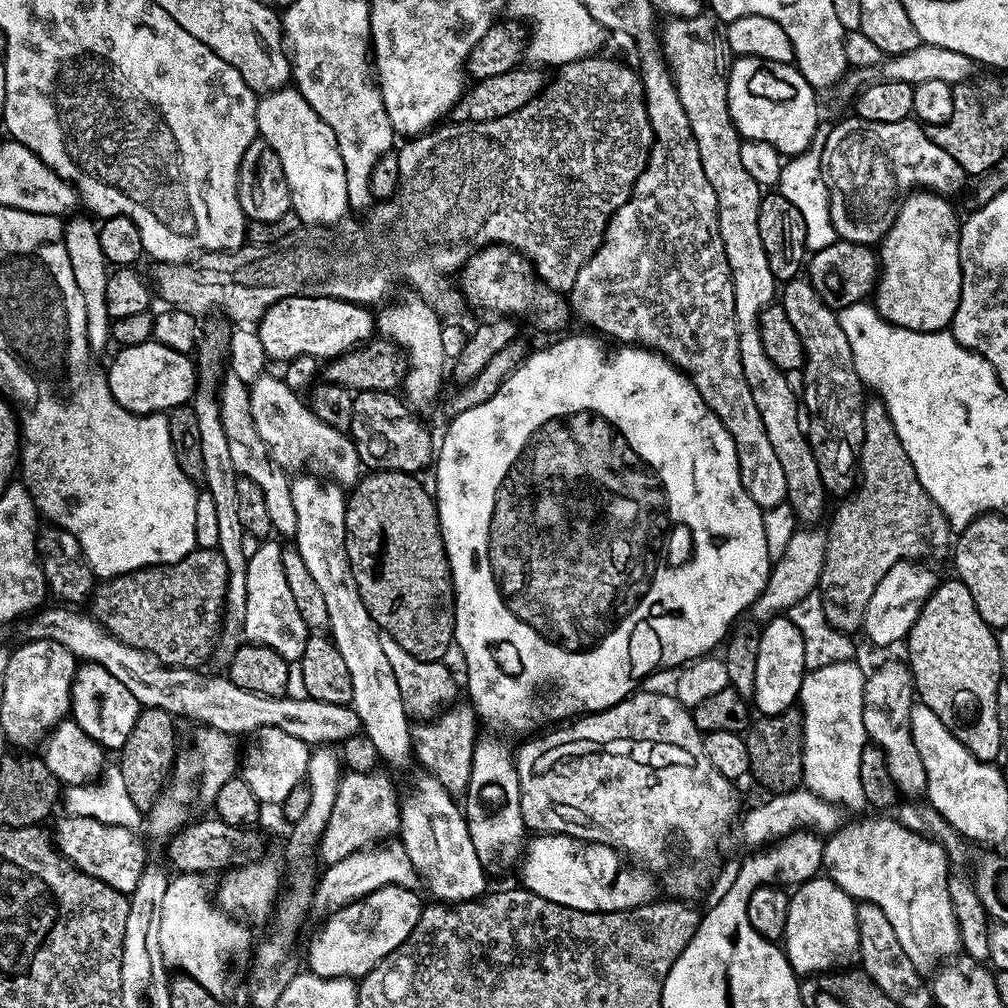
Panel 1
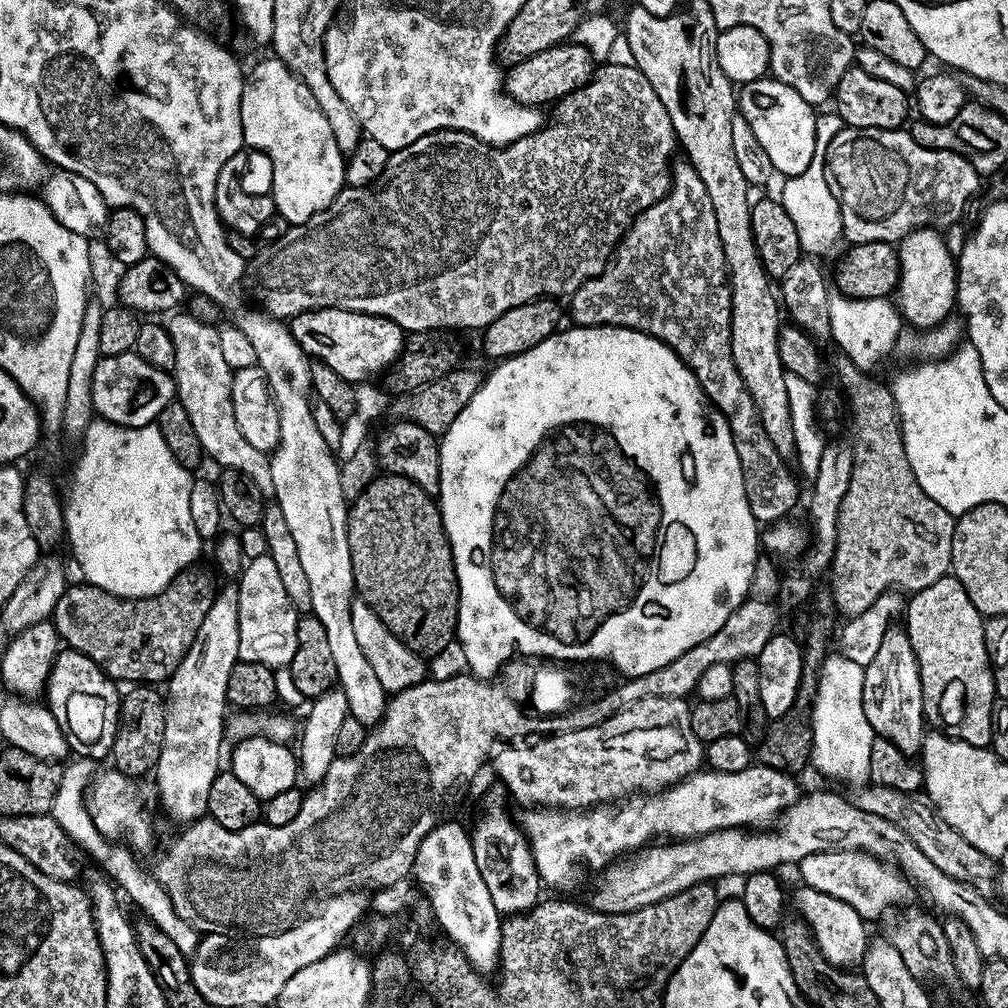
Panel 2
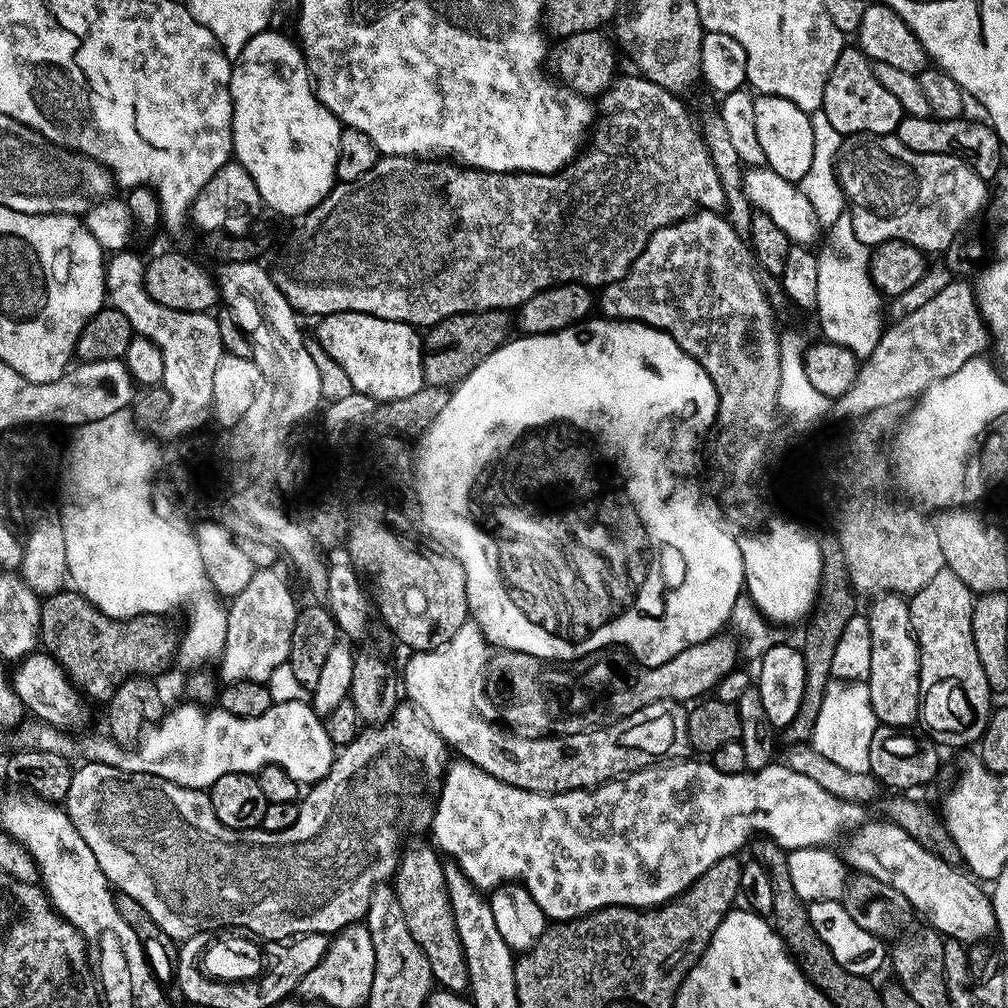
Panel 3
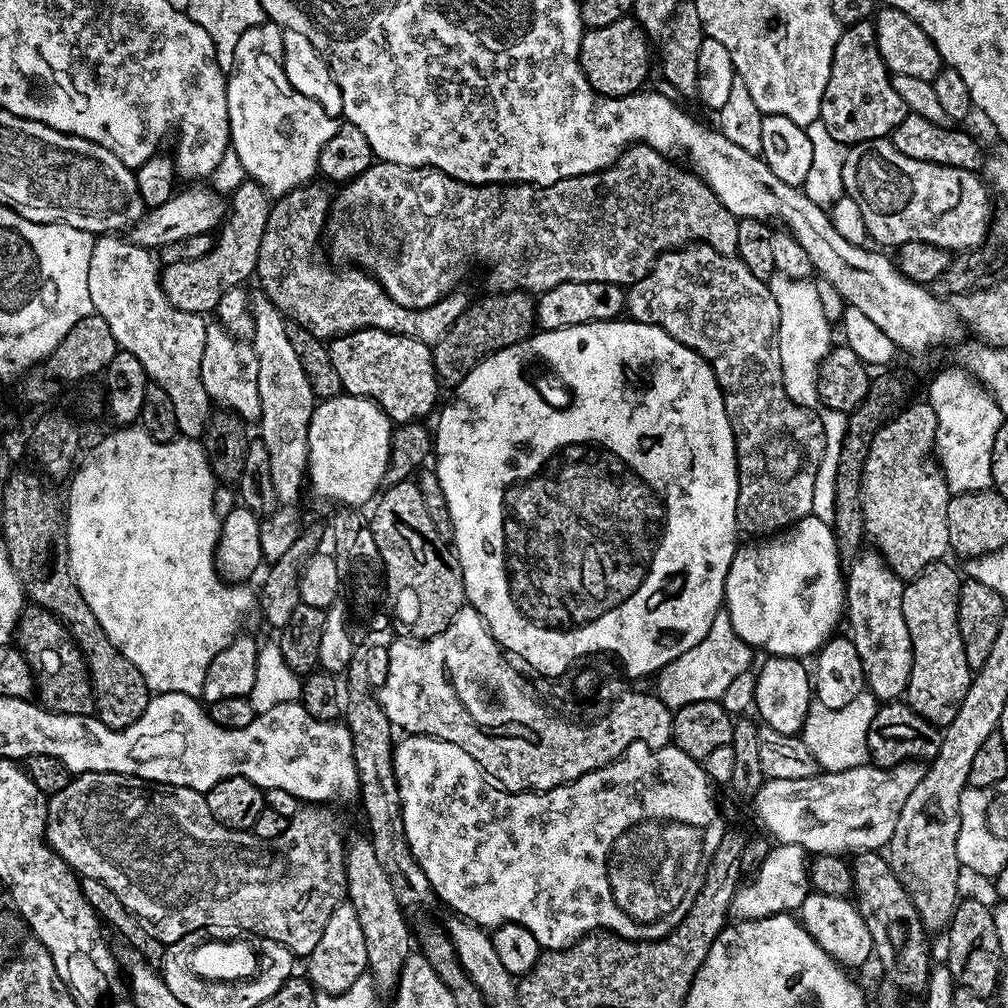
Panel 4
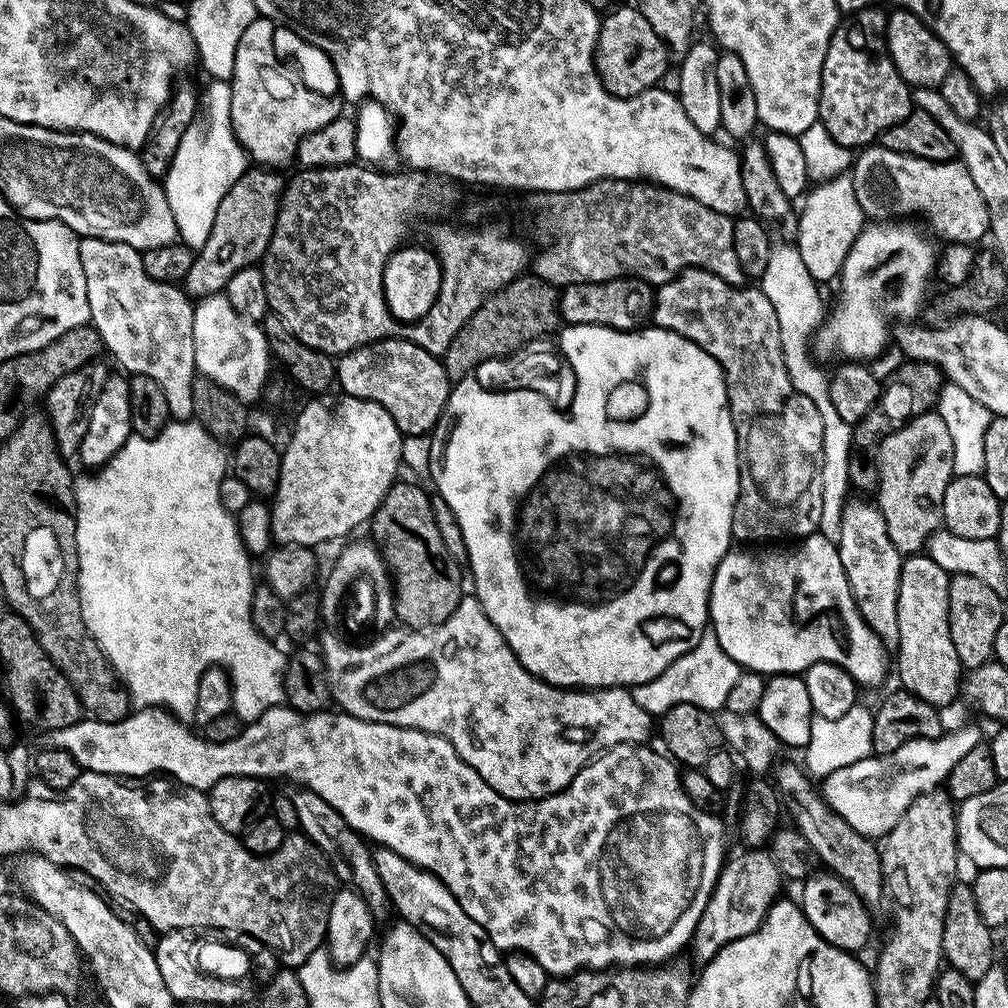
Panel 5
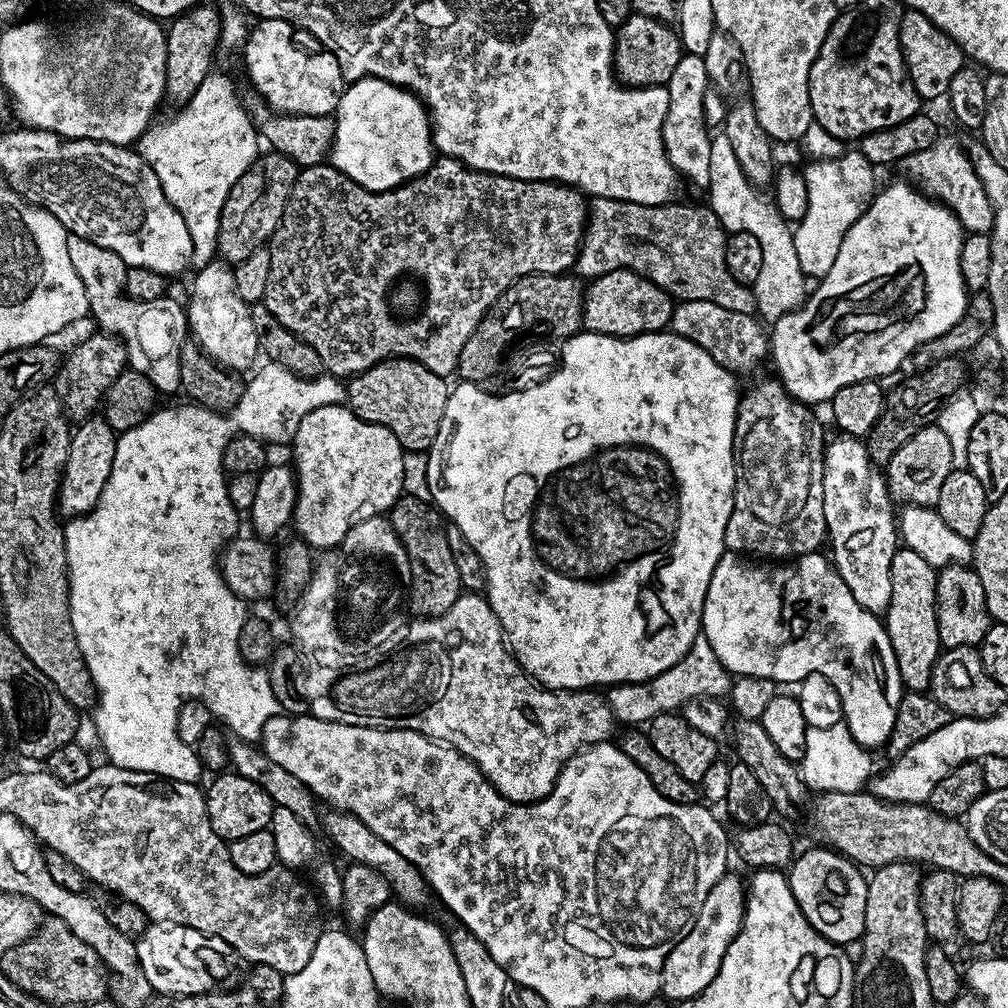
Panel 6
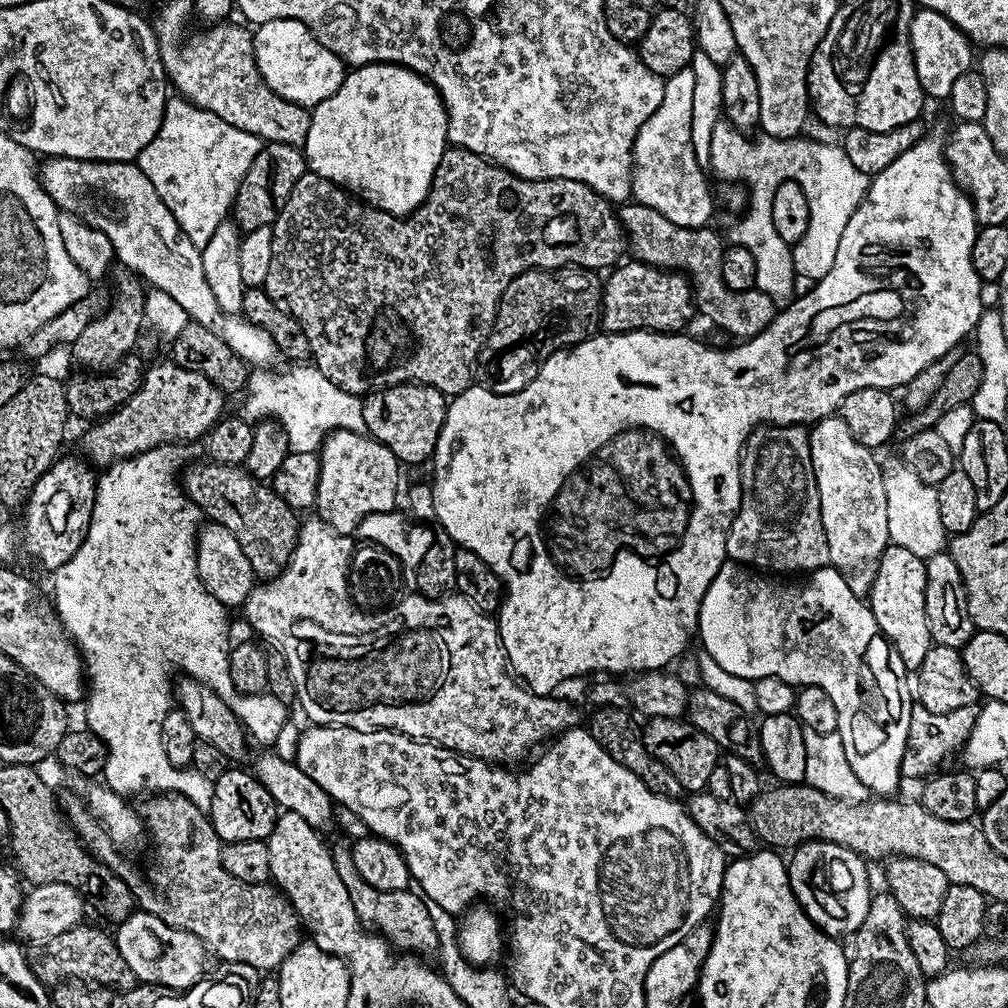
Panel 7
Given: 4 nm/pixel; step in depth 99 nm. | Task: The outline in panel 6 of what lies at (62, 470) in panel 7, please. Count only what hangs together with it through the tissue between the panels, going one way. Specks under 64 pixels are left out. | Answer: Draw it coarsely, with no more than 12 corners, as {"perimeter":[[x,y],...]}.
{"perimeter":[[101,415],[79,423],[57,496],[59,513],[91,512],[117,453]]}

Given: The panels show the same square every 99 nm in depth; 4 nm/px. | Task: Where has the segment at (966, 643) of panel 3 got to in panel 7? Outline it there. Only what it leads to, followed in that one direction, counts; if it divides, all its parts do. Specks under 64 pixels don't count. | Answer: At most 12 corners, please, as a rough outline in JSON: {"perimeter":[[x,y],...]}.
{"perimeter":[[889,543],[866,603],[909,670],[933,646],[926,566]]}

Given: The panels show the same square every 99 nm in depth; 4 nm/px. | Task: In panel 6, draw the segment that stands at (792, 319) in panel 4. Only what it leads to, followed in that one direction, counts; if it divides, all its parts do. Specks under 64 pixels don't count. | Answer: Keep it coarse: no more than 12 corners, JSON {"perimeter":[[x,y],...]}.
{"perimeter":[[757,185],[716,216],[725,233],[754,234],[762,271],[756,312],[775,322],[804,303],[793,229]]}

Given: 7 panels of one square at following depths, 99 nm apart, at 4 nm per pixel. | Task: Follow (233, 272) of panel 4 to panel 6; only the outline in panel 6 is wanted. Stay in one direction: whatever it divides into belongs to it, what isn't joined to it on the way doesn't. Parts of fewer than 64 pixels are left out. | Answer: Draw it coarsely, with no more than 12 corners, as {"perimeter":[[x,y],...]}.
{"perimeter":[[257,155],[218,226],[225,265],[271,241],[298,165]]}

